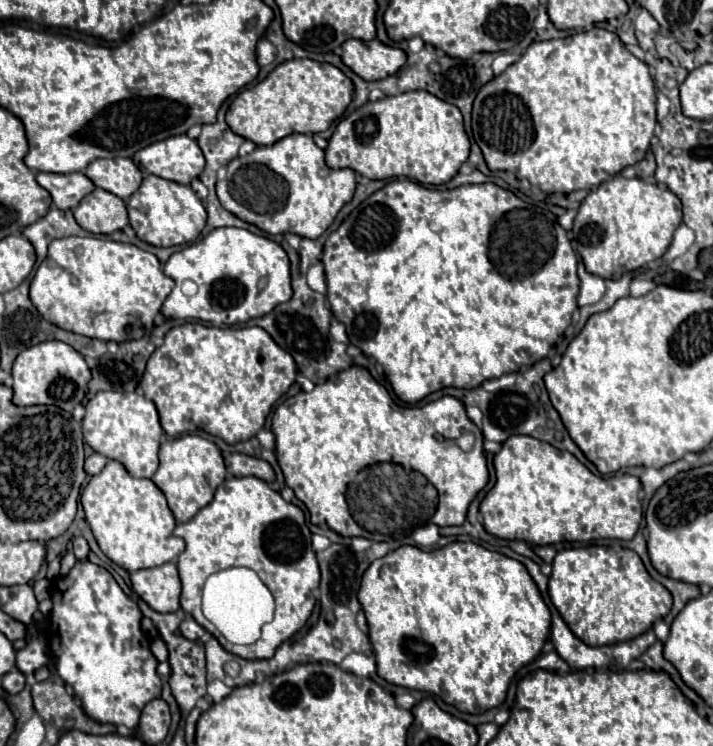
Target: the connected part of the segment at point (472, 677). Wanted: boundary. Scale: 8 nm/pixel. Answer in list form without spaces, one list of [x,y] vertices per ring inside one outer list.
[[[452,542],[436,550],[400,546],[368,566],[358,600],[368,620],[378,676],[396,686],[440,696],[470,714],[500,706],[514,674],[540,656],[550,636],[550,610],[526,566],[474,542]]]

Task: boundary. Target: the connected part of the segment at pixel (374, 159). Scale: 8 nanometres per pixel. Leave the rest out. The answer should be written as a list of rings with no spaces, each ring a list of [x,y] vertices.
[[[414,90],[398,96],[386,96],[378,102],[366,102],[342,118],[330,136],[326,148],[326,164],[330,168],[352,168],[354,172],[372,180],[404,176],[426,186],[440,186],[458,174],[460,166],[468,160],[468,154],[470,140],[466,136],[460,110],[426,90]]]

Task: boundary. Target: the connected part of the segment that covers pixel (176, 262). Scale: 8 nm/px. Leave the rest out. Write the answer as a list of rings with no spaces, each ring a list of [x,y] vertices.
[[[216,228],[200,242],[174,252],[164,264],[164,274],[176,282],[162,306],[162,314],[170,320],[200,320],[212,326],[234,326],[244,324],[250,318],[262,318],[278,304],[292,298],[290,260],[284,248],[266,236],[256,236],[242,228]]]

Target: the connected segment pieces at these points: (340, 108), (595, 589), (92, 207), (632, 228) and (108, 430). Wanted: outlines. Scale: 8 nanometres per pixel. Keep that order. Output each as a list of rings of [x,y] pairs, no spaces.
[[[288,60],[278,64],[262,82],[242,90],[226,112],[228,126],[258,146],[270,146],[276,140],[298,132],[318,134],[328,130],[352,102],[352,80],[332,64],[314,60]]]
[[[590,544],[580,548],[566,548],[560,550],[552,562],[552,574],[548,582],[550,600],[558,608],[560,616],[566,620],[570,630],[586,644],[606,646],[616,644],[622,640],[632,640],[640,636],[660,618],[664,618],[672,608],[672,594],[656,582],[644,568],[640,556],[628,548],[615,549],[611,546]]]
[[[96,188],[92,194],[84,196],[74,210],[74,218],[92,234],[112,234],[128,226],[128,210],[124,200],[102,188]]]
[[[616,176],[594,188],[580,204],[574,220],[574,248],[590,274],[618,280],[624,272],[658,260],[668,250],[674,230],[682,224],[682,202],[678,196],[640,178]]]
[[[98,392],[86,404],[86,416],[82,420],[84,440],[94,452],[114,458],[136,478],[152,478],[158,470],[160,438],[164,434],[158,418],[158,410],[152,400],[136,392]]]

